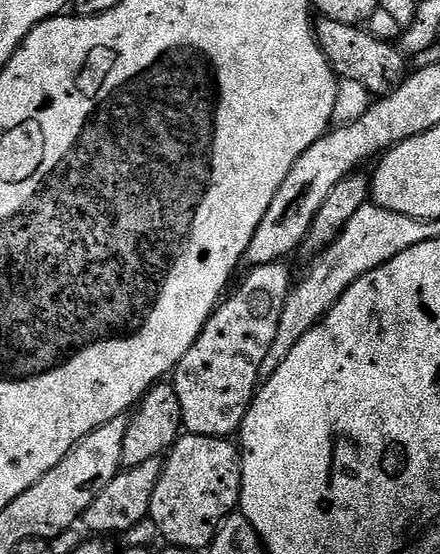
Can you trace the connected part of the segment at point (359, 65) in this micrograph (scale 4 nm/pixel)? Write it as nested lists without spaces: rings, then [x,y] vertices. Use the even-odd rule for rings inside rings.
[[[324,18],[316,21],[315,31],[327,62],[341,80],[359,82],[359,86],[380,98],[389,95],[405,79],[407,57],[396,43],[381,40],[364,27],[347,22],[331,22]]]

